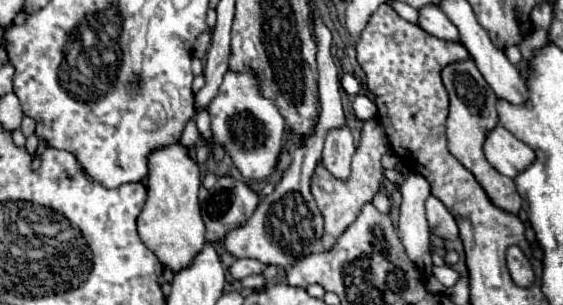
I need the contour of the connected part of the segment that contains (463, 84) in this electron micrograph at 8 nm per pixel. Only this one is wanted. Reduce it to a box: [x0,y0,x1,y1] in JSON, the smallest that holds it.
[441,60,521,214]

